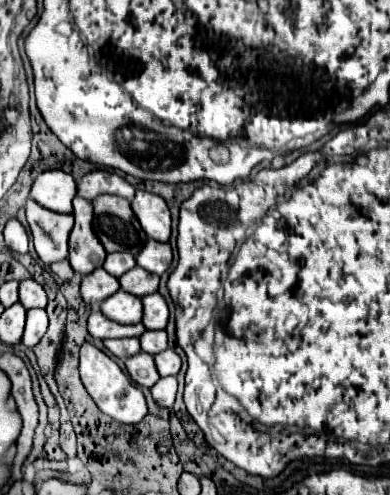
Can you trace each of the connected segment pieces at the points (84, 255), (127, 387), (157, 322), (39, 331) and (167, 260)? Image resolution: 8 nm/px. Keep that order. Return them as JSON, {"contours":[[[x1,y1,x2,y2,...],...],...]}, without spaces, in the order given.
{"contours":[[[77,197,73,199,75,227,69,235,69,263,75,273,87,275,89,271,103,265,107,253,93,233,93,205,91,201]],[[83,343,79,355,81,355,81,365,79,365,81,381,91,399,95,401,95,405,105,415,113,417,119,423,139,423,147,415,147,403,143,391,129,379,129,375,125,375,109,355,105,355,91,343]],[[151,293,143,297,143,325,145,329,165,329,169,319,169,309,161,293]],[[29,309,27,311,27,325,25,325,25,335,23,335,23,345,25,347,35,347,41,337,47,331,47,313,45,309]],[[149,239,145,243,145,247,141,249,141,253,137,255,137,265,149,273,163,275,171,267,171,259,173,257,171,257,171,245,169,243]]]}

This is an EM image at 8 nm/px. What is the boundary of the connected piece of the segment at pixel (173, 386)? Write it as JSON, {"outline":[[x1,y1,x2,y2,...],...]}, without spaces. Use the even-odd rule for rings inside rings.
{"outline":[[161,377,153,387,151,395,157,405,171,409,175,403,175,393,177,393,177,379,175,377]]}

